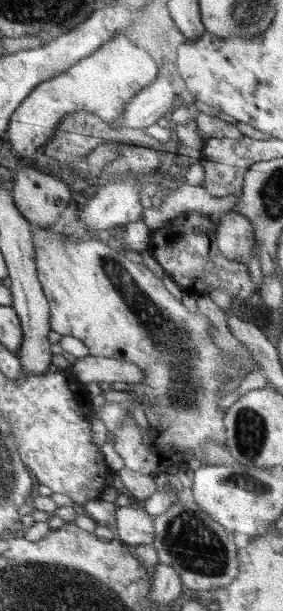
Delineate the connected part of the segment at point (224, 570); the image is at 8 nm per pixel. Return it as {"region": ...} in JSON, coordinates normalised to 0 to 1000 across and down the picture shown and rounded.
{"region":[[[629,818],[565,845],[541,846],[544,887],[565,921],[601,925],[650,959],[678,966],[749,966],[802,956],[841,939],[827,874],[777,861],[689,823]]]}

